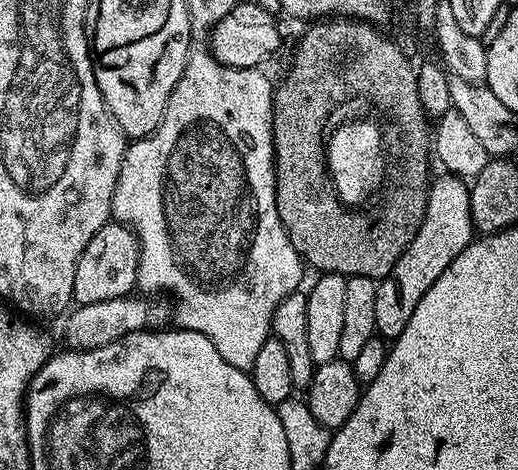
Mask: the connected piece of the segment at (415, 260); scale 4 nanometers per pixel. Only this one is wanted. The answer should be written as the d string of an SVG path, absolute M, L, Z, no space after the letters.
M450 174L436 175L431 181L431 189L427 191L427 209L421 222L421 230L409 242L405 254L397 258L393 270L377 284L377 318L375 331L378 335L394 342L405 330L405 322L413 318L413 310L417 310L417 302L425 298L425 290L445 274L445 266L471 245L473 225L471 221L471 190L466 179Z

